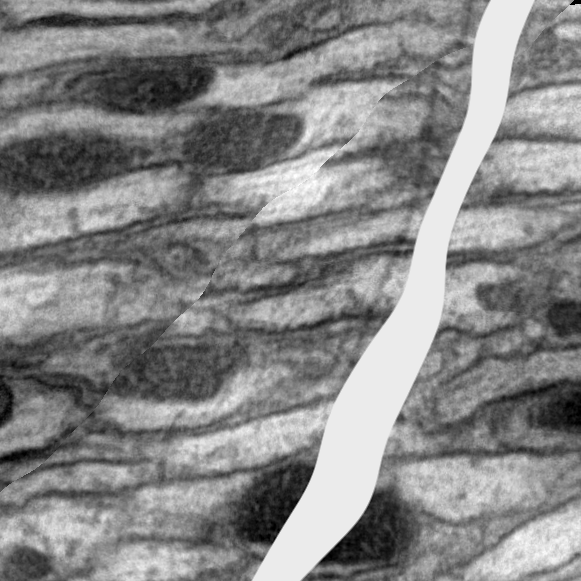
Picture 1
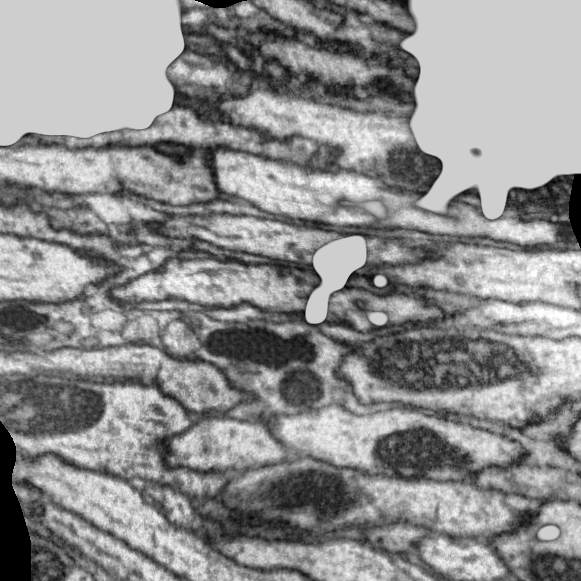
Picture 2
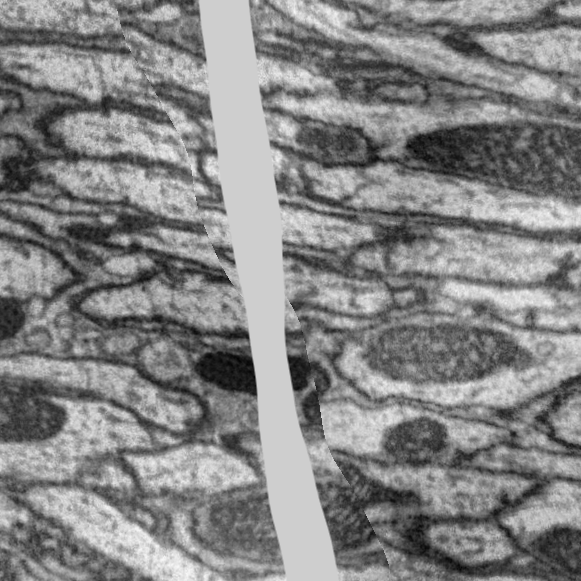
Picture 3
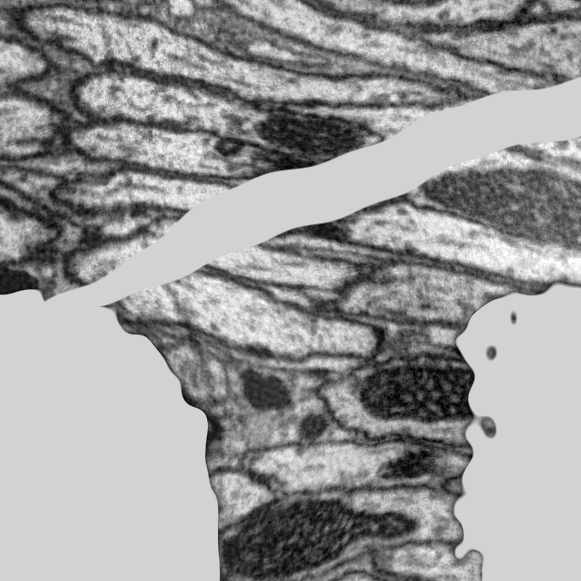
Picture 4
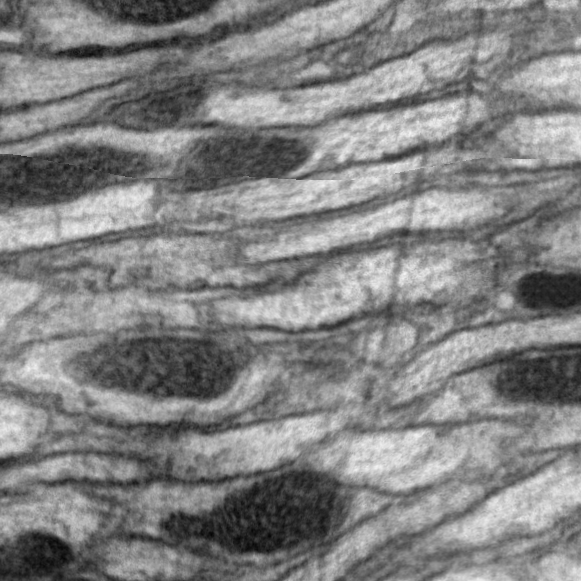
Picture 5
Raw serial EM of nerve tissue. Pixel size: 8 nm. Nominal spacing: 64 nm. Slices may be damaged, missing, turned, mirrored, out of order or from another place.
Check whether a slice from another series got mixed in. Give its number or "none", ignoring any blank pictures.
none

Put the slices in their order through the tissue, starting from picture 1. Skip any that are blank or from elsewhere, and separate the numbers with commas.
1, 5, 4, 3, 2

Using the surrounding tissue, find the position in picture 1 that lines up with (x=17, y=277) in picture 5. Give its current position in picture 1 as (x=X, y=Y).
(x=35, y=270)

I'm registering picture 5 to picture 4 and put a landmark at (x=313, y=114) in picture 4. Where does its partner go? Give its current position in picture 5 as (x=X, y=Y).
(x=254, y=136)

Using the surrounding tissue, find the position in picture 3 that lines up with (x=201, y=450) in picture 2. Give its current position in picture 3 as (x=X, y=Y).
(x=187, y=470)

